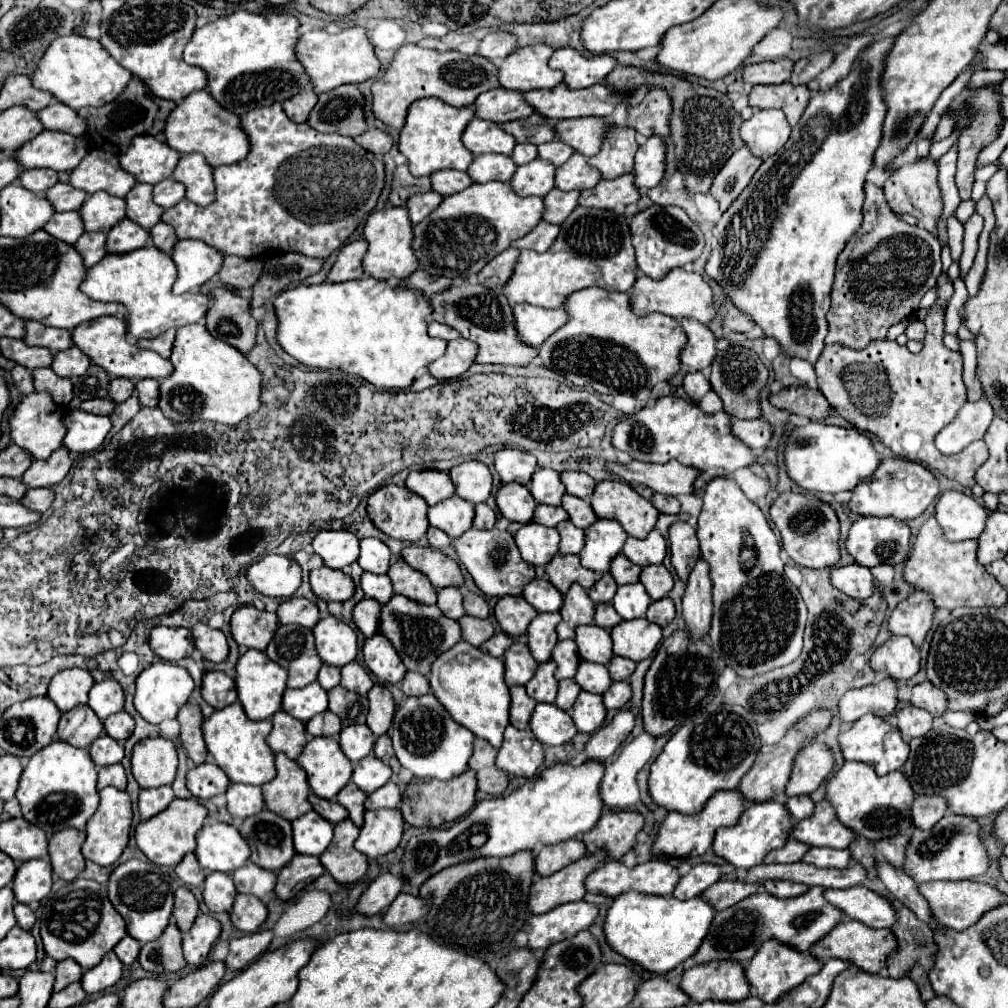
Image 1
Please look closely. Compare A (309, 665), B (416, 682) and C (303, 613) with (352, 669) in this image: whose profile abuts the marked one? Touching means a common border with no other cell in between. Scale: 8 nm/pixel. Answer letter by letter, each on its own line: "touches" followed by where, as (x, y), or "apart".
A: apart
B: apart
C: apart

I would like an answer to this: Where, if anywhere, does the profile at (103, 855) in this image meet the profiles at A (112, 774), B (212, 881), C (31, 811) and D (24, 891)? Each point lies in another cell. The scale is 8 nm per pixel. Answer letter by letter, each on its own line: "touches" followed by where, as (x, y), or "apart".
A: touches (112, 786)
B: apart
C: touches (95, 809)
D: apart

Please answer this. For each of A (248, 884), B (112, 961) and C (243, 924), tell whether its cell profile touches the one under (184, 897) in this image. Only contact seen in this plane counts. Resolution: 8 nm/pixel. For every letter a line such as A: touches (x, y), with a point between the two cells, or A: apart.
A: apart
B: apart
C: apart

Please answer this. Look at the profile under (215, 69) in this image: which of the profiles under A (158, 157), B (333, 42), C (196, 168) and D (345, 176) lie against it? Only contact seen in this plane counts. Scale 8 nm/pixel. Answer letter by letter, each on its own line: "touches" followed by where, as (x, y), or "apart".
A: apart
B: touches (301, 63)
C: apart
D: touches (259, 107)

